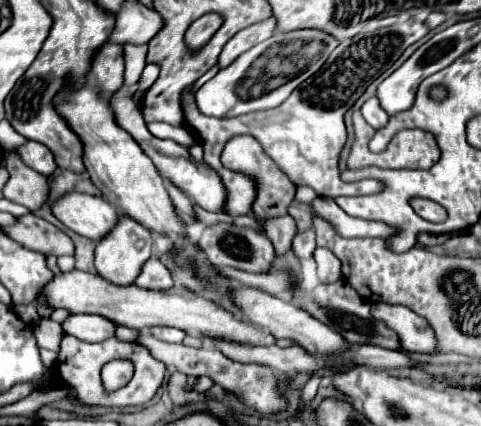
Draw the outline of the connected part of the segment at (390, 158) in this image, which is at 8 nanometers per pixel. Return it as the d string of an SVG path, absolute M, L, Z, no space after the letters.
M359 111L353 113L353 125L355 125L355 143L353 143L353 149L351 149L351 155L349 155L349 161L347 161L347 167L349 169L363 169L363 167L393 167L393 169L399 169L399 167L407 167L407 169L431 169L437 161L439 161L439 147L435 143L435 137L427 131L421 131L421 129L407 129L407 131L399 131L391 145L387 147L385 153L371 153L369 151L369 141L375 133L375 129L363 119L363 115Z

